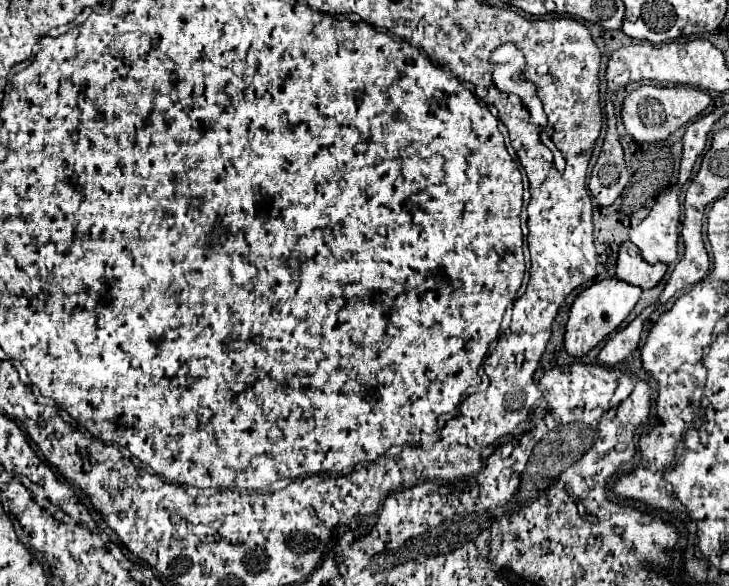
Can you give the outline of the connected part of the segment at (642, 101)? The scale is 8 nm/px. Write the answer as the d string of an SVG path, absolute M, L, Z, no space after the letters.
M639 85L637 89L629 91L623 109L621 119L627 129L627 133L641 143L655 143L667 139L675 129L681 125L693 121L701 111L705 111L711 103L711 95L689 85Z

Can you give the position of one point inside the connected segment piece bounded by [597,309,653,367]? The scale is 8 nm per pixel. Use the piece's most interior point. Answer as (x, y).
(620, 345)

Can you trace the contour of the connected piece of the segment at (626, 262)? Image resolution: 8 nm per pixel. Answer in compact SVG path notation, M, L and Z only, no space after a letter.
M625 241L619 247L619 255L617 255L617 279L627 281L631 285L637 285L641 289L651 289L655 287L663 275L667 271L665 263L647 263L641 255L639 249L631 243Z

